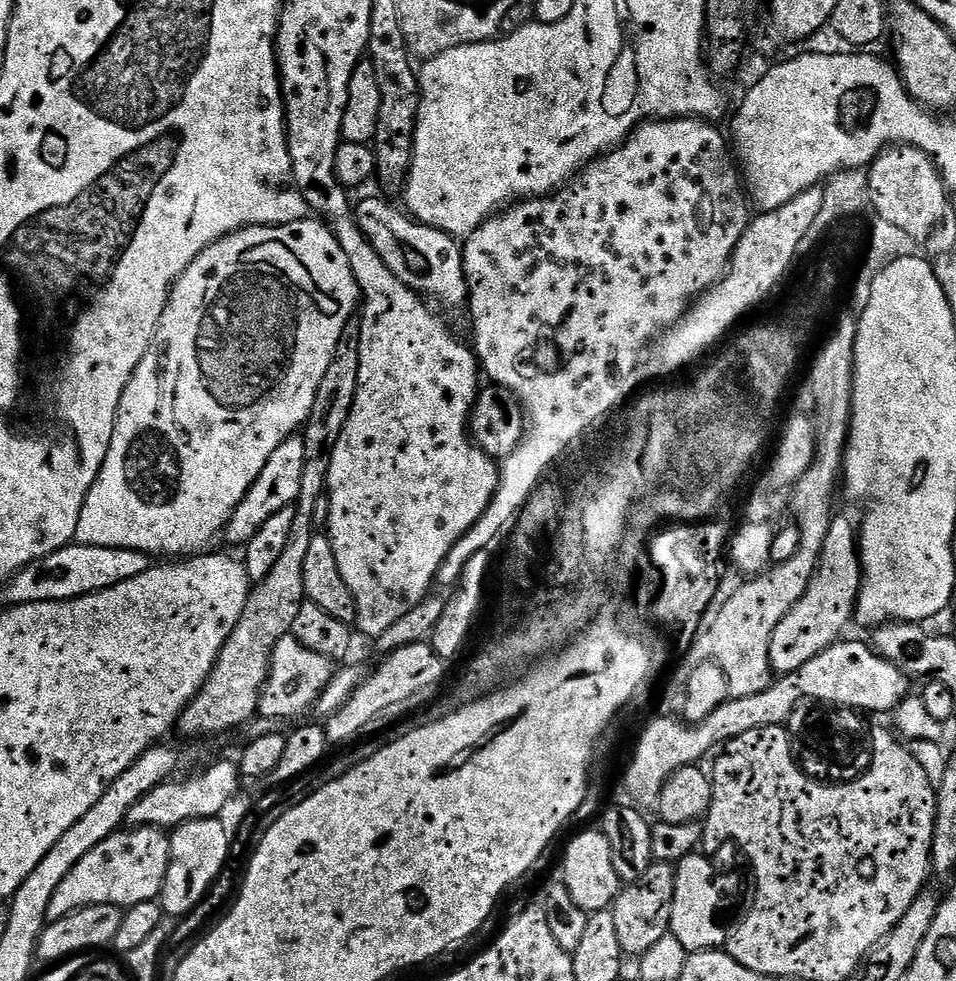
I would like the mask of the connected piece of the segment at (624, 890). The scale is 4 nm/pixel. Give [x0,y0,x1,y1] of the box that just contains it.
[610,862,676,957]

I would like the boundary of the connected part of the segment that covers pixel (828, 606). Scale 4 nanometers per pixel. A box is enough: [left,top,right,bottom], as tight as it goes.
[768,515,863,673]

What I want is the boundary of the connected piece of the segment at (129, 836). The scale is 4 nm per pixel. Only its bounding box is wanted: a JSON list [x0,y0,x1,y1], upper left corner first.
[48,828,170,921]

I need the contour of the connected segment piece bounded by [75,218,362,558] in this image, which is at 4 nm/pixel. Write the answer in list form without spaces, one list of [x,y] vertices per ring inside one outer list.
[[[305,218],[293,224],[240,228],[202,250],[202,254],[198,254],[198,258],[194,258],[194,262],[176,279],[166,302],[166,310],[162,310],[162,318],[148,348],[148,355],[142,358],[134,370],[120,399],[110,450],[94,486],[86,494],[86,502],[78,518],[75,543],[103,548],[129,548],[149,554],[165,552],[168,558],[191,558],[207,553],[211,549],[208,547],[212,539],[219,537],[228,527],[232,511],[240,505],[258,474],[262,474],[262,466],[266,466],[270,454],[278,450],[286,437],[303,429],[314,406],[314,394],[318,394],[318,386],[326,375],[326,366],[330,366],[338,342],[346,326],[353,323],[362,300],[360,287],[350,270],[350,262],[336,240],[336,235],[327,223],[312,219],[316,218]]]

